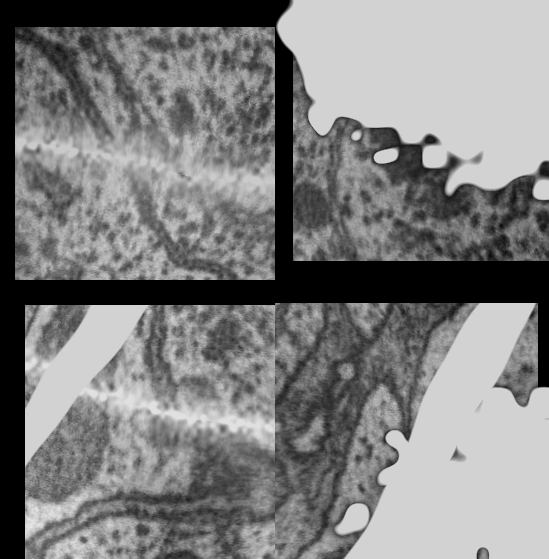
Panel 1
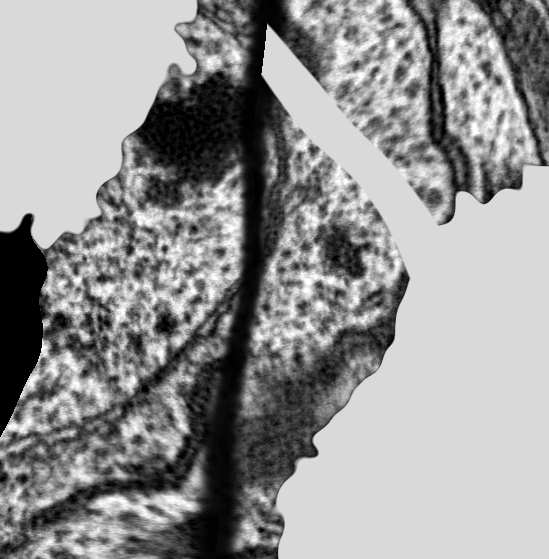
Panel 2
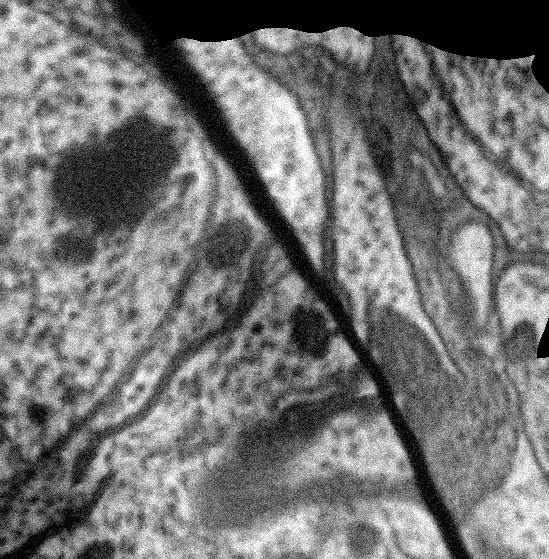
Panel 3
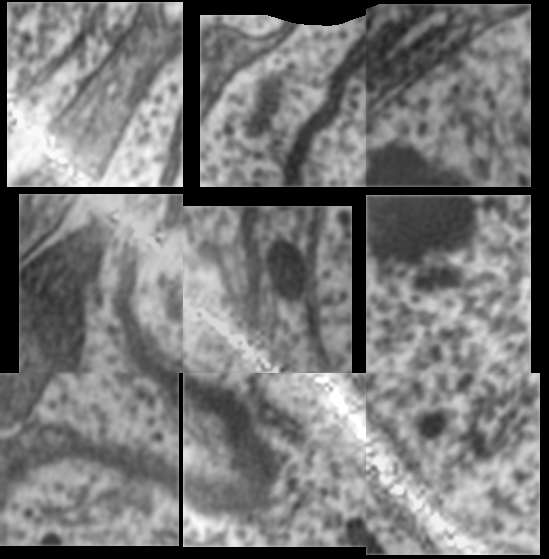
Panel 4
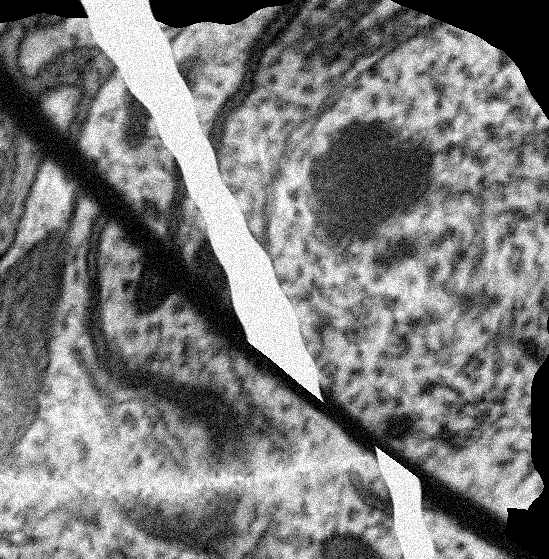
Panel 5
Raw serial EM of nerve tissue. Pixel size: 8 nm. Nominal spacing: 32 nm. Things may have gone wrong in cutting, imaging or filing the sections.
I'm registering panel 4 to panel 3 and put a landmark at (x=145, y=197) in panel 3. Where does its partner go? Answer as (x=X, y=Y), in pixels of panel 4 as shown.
(x=377, y=229)

